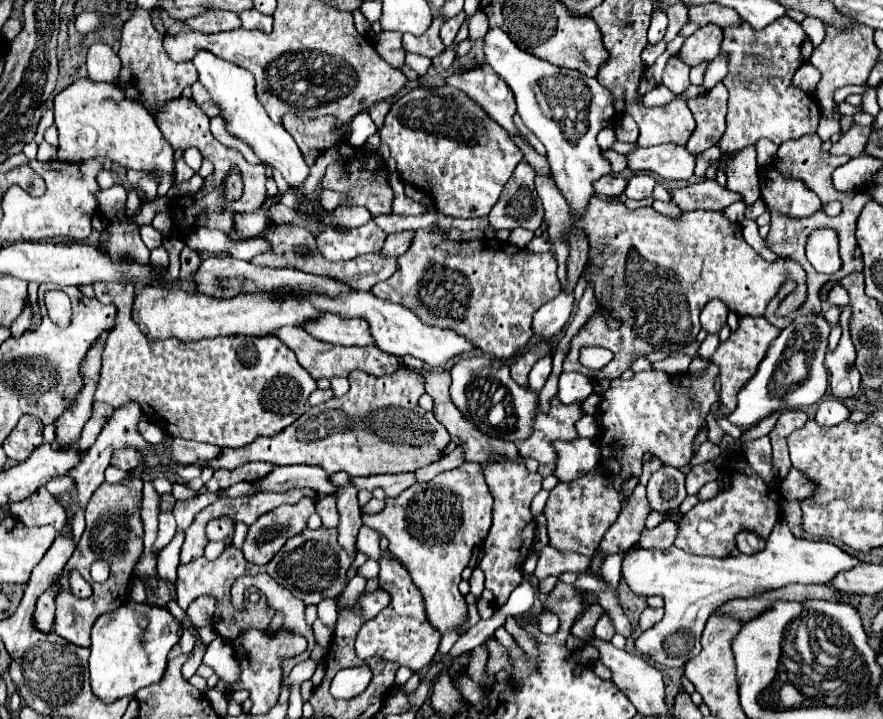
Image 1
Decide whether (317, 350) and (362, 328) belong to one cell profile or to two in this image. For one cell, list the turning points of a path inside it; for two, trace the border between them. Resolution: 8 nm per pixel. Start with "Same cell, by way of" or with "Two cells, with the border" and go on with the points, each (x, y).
Two cells, with the border (303, 328), (315, 339), (331, 343), (331, 345), (359, 347), (375, 345)

